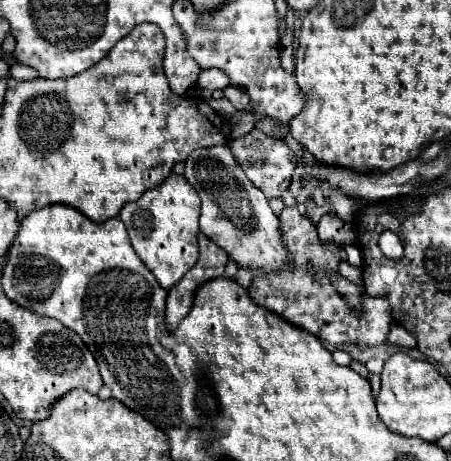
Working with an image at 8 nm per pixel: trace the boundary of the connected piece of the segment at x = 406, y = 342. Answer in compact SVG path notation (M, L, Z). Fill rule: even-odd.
M393 325L393 327L391 327L387 343L401 345L401 347L415 347L415 339L413 339L413 335L409 335L409 333L407 333L403 327L399 327L399 325Z

